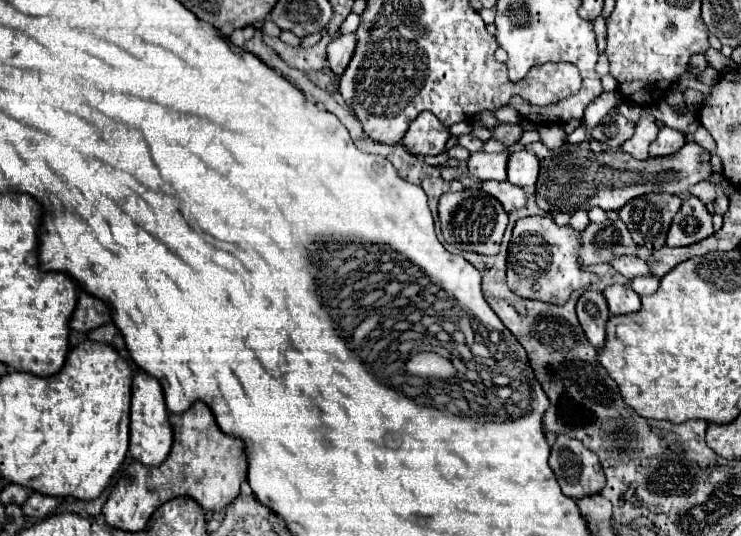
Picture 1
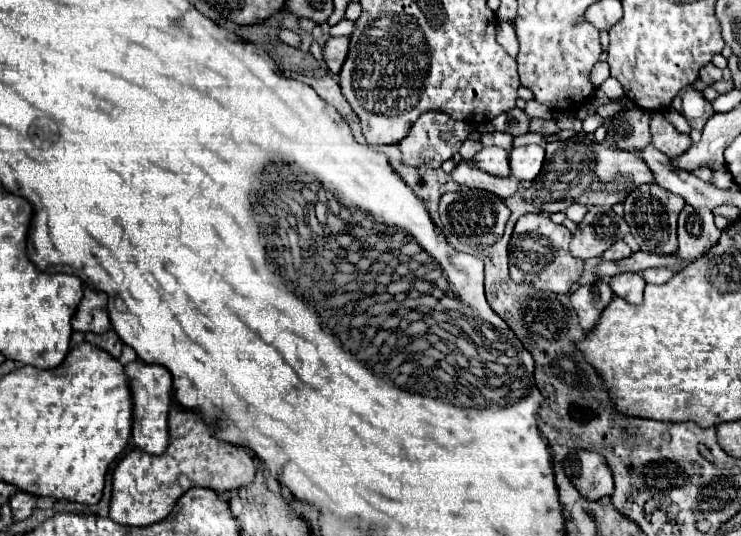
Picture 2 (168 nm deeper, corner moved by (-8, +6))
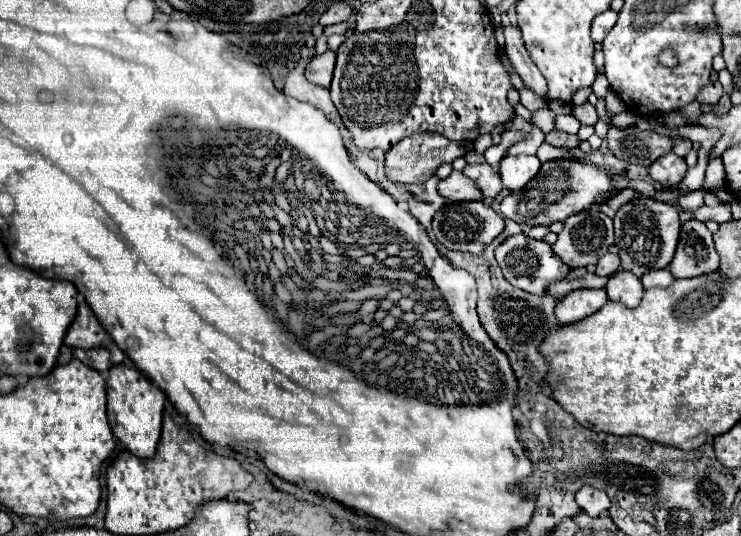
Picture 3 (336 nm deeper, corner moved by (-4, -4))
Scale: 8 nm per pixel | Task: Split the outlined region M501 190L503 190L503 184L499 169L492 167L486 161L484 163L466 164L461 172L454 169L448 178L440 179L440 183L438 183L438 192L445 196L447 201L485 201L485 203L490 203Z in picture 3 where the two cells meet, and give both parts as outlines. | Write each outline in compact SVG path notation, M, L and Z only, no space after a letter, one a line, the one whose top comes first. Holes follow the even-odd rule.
M486 161L484 163L466 164L463 173L480 188L485 203L490 203L503 190L499 169L492 167Z
M455 169L448 178L440 179L438 192L445 196L447 201L483 201L482 191L476 183L467 178L463 171L459 172Z

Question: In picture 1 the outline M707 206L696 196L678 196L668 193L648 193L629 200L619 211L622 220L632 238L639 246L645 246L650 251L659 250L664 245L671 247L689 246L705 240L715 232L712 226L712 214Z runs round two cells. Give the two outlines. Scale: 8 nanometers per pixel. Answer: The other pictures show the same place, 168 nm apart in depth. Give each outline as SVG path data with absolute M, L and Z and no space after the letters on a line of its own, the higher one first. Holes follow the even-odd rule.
M648 193L629 200L619 211L632 238L650 251L664 247L674 215L681 208L680 196L668 193Z
M682 196L681 208L674 215L668 229L665 245L671 247L689 246L705 240L715 232L712 214L696 196Z

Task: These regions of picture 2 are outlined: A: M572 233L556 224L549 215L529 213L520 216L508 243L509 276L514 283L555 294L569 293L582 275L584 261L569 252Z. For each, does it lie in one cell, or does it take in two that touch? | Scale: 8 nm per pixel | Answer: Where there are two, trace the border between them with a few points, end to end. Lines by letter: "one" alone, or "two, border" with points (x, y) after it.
A: one

